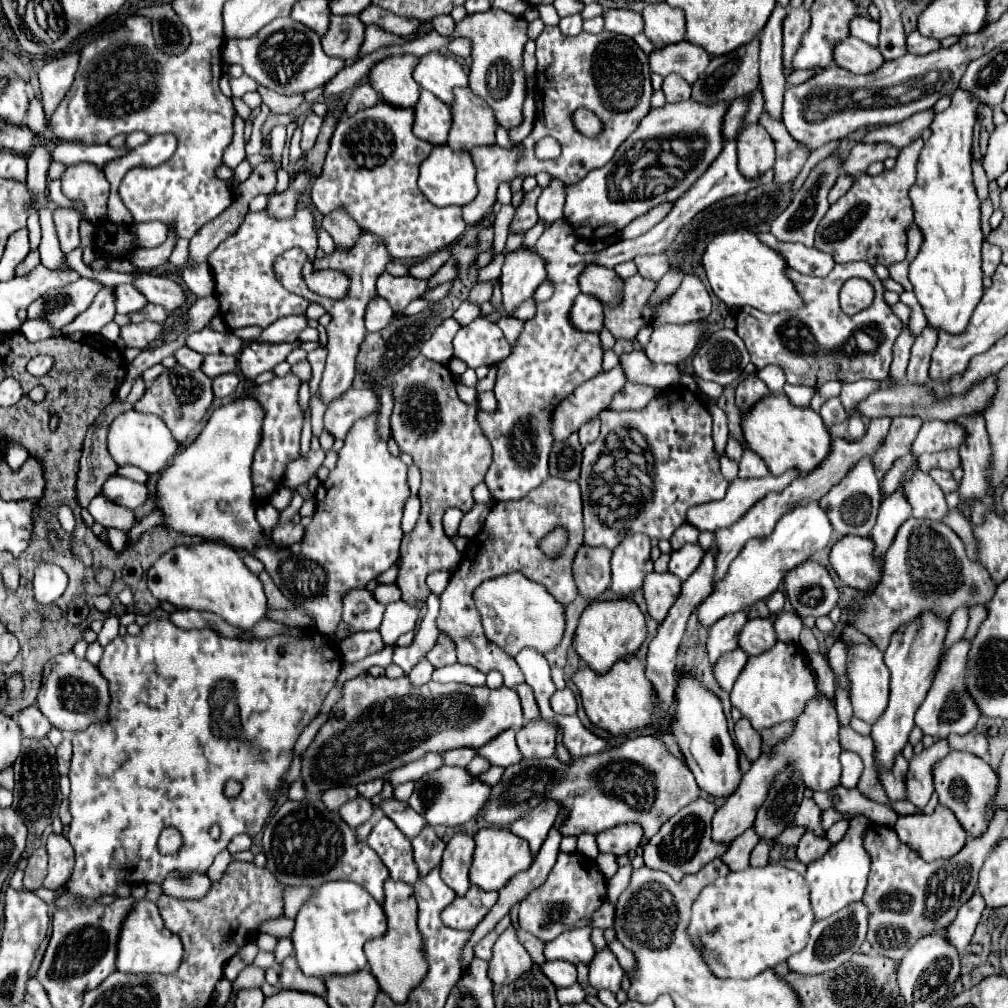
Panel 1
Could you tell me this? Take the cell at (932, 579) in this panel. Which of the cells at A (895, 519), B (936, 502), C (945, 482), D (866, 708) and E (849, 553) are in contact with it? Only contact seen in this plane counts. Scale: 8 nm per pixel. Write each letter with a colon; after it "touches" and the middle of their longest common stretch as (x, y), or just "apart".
A: touches (895, 535)
B: touches (926, 518)
C: apart
D: touches (876, 645)
E: touches (879, 580)

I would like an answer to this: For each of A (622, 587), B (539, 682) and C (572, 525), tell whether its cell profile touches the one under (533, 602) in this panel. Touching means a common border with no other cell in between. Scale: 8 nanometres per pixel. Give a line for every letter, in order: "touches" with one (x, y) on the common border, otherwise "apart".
A: apart
B: touches (532, 648)
C: touches (480, 615)

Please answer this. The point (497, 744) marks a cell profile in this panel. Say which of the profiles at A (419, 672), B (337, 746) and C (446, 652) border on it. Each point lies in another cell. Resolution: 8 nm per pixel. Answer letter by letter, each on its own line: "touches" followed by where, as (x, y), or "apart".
A: apart
B: touches (497, 736)
C: apart

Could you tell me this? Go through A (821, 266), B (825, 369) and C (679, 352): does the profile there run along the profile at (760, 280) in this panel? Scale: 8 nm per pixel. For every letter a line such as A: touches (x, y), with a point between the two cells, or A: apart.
A: touches (772, 249)
B: touches (780, 311)
C: apart

